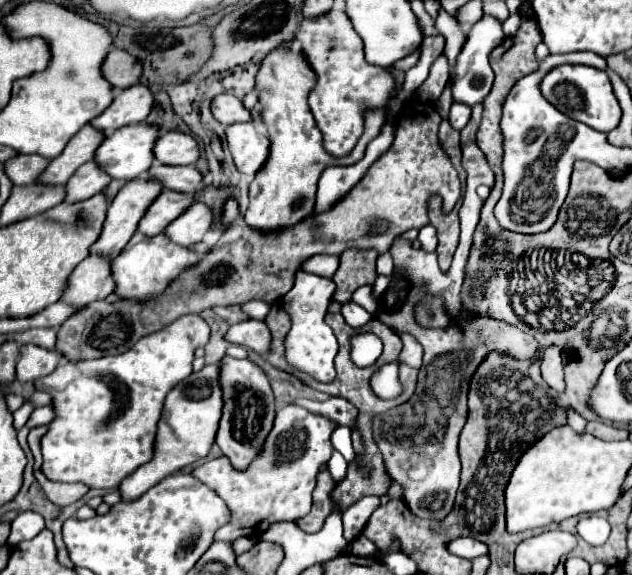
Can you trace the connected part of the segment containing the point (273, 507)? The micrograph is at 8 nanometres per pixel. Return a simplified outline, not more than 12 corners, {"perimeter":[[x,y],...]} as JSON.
{"perimeter":[[277,411],[247,471],[227,457],[193,475],[231,509],[219,541],[257,539],[311,511],[339,425]]}

